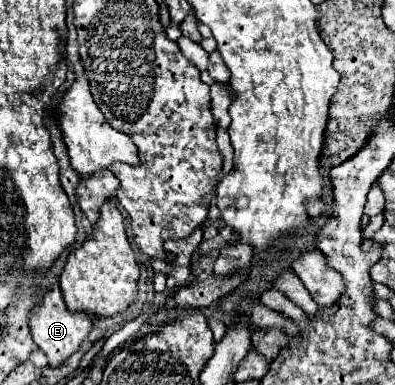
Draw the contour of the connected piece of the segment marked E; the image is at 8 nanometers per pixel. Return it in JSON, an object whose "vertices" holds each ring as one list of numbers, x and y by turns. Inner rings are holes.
{"vertices":[[58,285,52,287,52,291,48,291,48,295,44,297,40,307,34,307,30,313,30,327,32,327,32,337,34,343,46,353,48,363,52,369,60,367,72,353,76,353,82,345,82,341,90,335,92,331,92,317,86,317,82,313,72,313,68,311,68,307,64,305,64,297]]}

